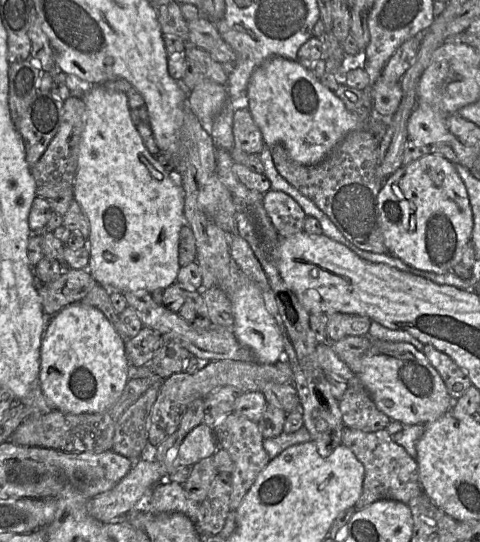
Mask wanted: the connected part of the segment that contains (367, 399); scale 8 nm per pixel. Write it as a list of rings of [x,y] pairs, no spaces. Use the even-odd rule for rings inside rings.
[[[352,378],[346,383],[348,387],[339,401],[344,425],[364,432],[385,429],[391,419],[377,408],[359,378]]]

